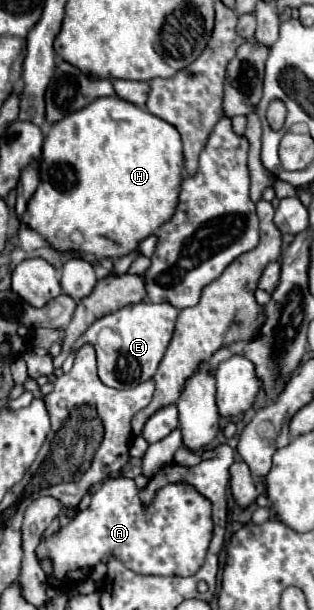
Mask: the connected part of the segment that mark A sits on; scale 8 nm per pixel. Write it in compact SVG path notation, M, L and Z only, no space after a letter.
M109 477L93 493L91 505L37 547L37 557L53 559L53 573L63 587L87 579L99 561L117 555L131 571L143 575L193 575L205 561L213 535L211 505L193 487L174 483L157 491L148 507L143 507L129 477Z

